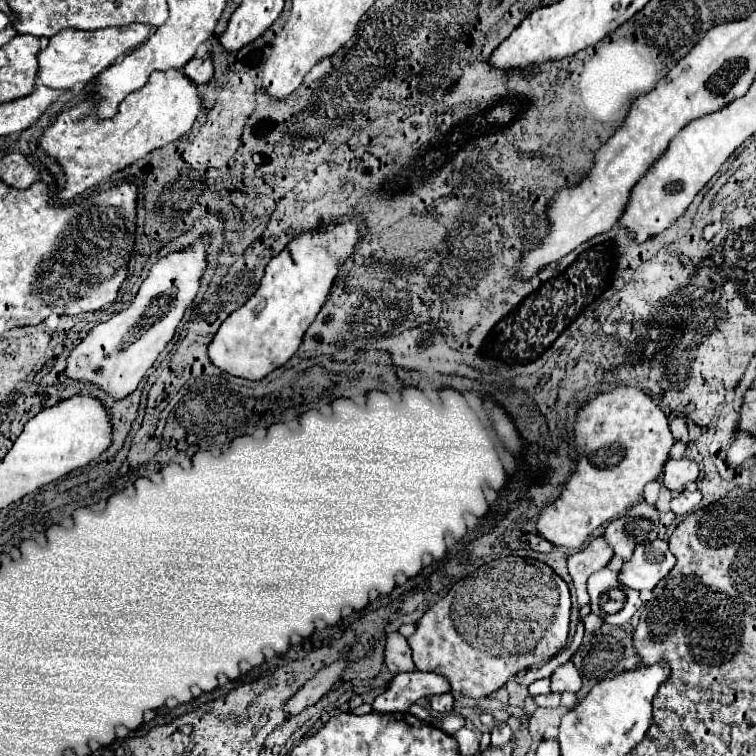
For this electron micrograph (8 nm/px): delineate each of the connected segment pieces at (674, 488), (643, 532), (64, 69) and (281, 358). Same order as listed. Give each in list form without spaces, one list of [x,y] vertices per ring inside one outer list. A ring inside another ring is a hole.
[[[679,458],[679,460],[669,460],[665,464],[665,486],[671,492],[683,492],[685,488],[689,488],[697,476],[699,476],[699,464],[695,460],[689,458]]]
[[[641,500],[637,502],[637,506],[629,508],[625,516],[609,522],[603,536],[613,546],[619,558],[629,560],[635,546],[653,542],[657,538],[657,528],[659,528],[657,508]]]
[[[129,24],[105,30],[61,30],[49,38],[49,46],[39,52],[37,78],[43,86],[53,90],[71,90],[75,84],[91,82],[99,72],[109,68],[119,56],[123,58],[131,48],[143,44],[151,34],[147,24]]]
[[[345,220],[337,226],[329,224],[291,240],[281,254],[271,258],[261,286],[249,302],[229,314],[229,318],[221,324],[209,344],[211,364],[245,380],[263,380],[269,372],[283,366],[301,346],[305,330],[327,300],[341,262],[345,262],[345,258],[355,250],[361,234],[367,234],[367,230],[359,226],[357,220]],[[259,302],[265,302],[265,308],[261,314],[255,314],[255,306]]]

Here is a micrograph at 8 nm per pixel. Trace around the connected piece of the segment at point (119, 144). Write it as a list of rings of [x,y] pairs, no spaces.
[[[169,70],[153,72],[143,88],[125,96],[119,104],[119,114],[111,120],[101,122],[95,116],[83,118],[85,110],[91,106],[91,102],[79,102],[77,106],[61,112],[39,138],[43,152],[61,166],[61,172],[67,178],[59,192],[59,198],[63,200],[83,194],[87,188],[101,184],[111,174],[131,166],[149,152],[187,134],[201,112],[201,98],[197,86],[193,86],[183,72]]]

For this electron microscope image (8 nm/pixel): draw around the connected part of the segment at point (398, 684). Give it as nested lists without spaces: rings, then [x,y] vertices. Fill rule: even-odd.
[[[401,672],[395,674],[383,694],[373,700],[373,712],[391,714],[391,712],[407,712],[411,704],[421,698],[431,698],[435,694],[449,692],[451,686],[445,676],[435,672]]]

